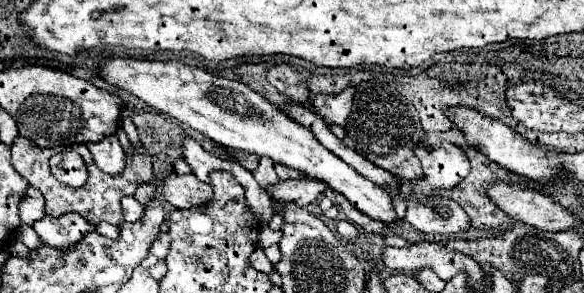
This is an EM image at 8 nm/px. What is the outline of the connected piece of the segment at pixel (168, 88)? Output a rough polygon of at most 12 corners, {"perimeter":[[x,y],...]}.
{"perimeter":[[177,60],[97,74],[225,148],[327,182],[401,224],[389,190],[237,80]]}

